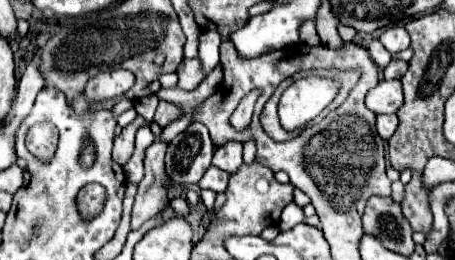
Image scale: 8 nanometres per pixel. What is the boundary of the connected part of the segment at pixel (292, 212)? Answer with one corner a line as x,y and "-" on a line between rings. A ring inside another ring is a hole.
290,203
290,205
282,211
282,217
280,217
278,227
280,227
280,231
288,231
288,229
292,229
294,225
298,225
298,223
302,223
302,221
304,221
302,207
298,207
296,203

